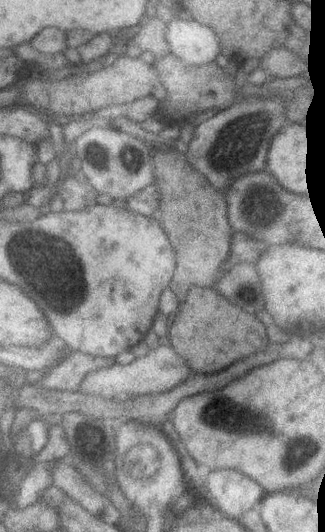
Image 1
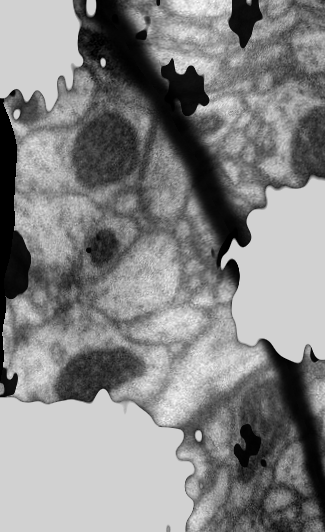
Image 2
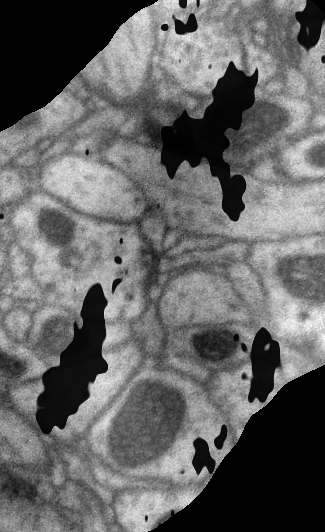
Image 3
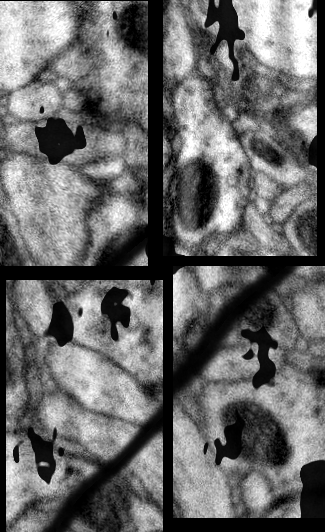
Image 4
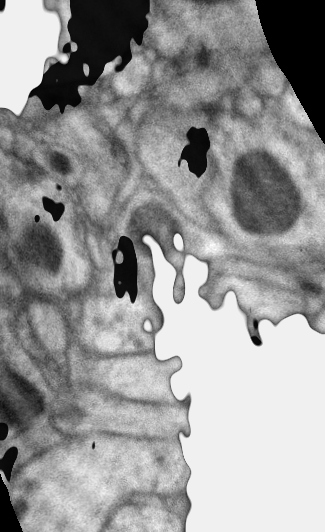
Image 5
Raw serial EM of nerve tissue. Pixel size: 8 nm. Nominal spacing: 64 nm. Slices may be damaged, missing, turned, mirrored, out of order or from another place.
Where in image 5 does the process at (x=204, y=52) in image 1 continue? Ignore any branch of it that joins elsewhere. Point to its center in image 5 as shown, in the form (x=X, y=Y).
(x=132, y=78)

